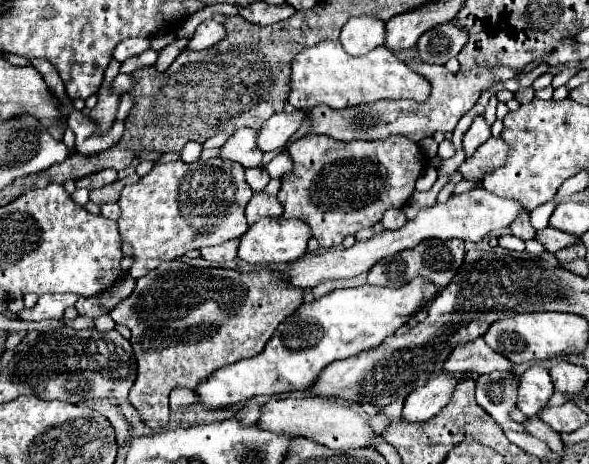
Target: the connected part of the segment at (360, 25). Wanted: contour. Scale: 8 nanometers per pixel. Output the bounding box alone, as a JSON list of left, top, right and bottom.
[341,16,385,56]

